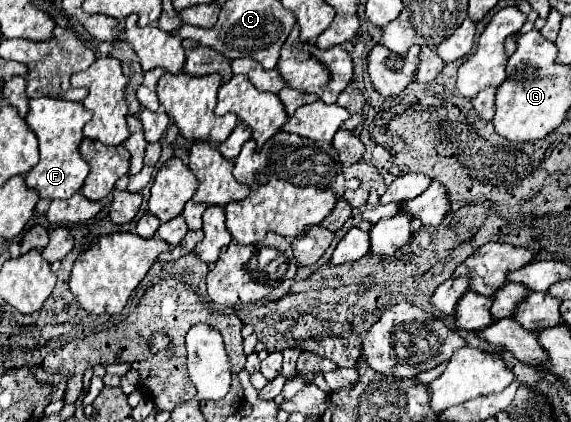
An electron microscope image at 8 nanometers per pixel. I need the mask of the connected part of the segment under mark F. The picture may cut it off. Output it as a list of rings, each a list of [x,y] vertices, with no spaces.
[[[39,97],[29,99],[29,111],[25,117],[27,127],[37,135],[39,139],[39,163],[25,175],[27,187],[35,189],[39,197],[45,199],[69,199],[75,195],[87,173],[89,165],[81,159],[77,147],[83,139],[83,125],[93,117],[91,111],[87,111],[81,103],[65,101],[65,99],[53,99],[53,97]]]

